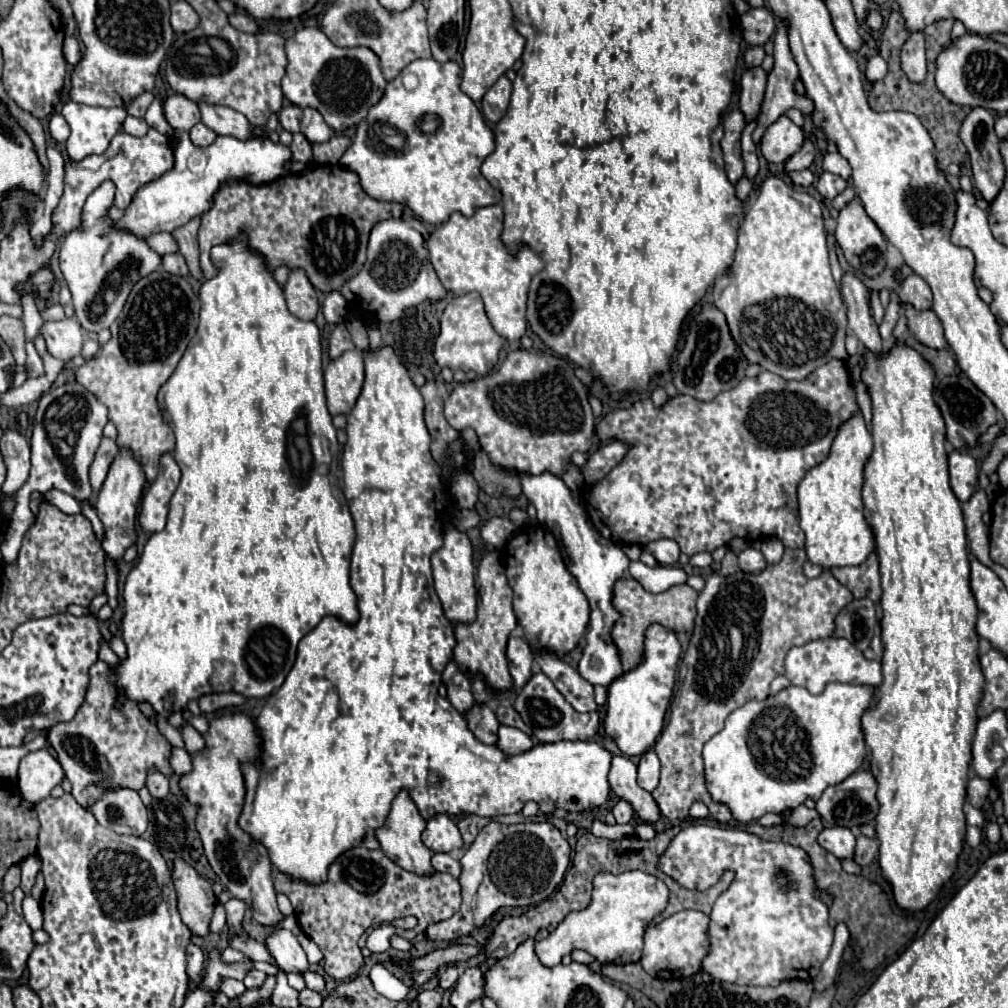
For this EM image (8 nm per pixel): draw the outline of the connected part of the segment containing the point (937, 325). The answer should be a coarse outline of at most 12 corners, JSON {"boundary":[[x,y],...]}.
{"boundary":[[901,302],[911,334],[933,350],[947,350],[941,320]]}

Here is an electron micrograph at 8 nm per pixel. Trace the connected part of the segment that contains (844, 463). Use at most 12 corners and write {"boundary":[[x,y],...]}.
{"boundary":[[863,416],[799,484],[807,558],[859,566],[875,548],[863,516],[873,438]]}

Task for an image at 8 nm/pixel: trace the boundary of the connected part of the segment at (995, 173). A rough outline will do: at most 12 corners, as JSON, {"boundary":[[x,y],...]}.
{"boundary":[[973,108],[961,126],[973,188],[993,202],[1005,164],[993,114]]}

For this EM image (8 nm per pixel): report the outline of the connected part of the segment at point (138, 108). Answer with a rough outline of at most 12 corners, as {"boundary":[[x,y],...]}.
{"boundary":[[143,92],[129,104],[131,116],[143,118],[153,94]]}

